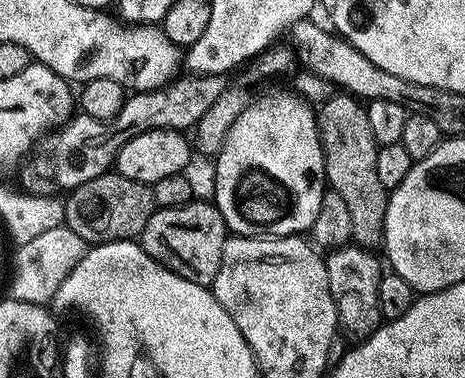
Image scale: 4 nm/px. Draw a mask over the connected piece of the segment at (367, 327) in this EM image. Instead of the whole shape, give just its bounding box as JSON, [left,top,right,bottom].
[326,247,384,339]

